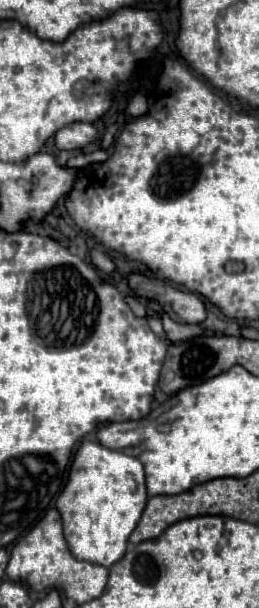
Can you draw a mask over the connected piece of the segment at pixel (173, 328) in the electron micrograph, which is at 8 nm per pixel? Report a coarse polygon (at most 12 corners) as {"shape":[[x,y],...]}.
{"shape":[[162,312],[164,332],[172,342],[204,334],[200,324],[176,324]]}

